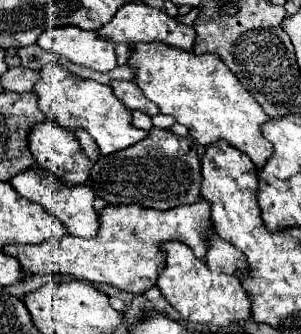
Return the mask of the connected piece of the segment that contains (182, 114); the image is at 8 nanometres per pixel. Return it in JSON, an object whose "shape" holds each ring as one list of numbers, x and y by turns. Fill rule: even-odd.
{"shape":[[138,42,128,46,132,50,128,66,136,72,134,82,140,86,144,96,160,108,162,114,168,114,178,124,184,124,190,138,200,146,222,138,240,152,248,154,250,160,262,168,266,156,270,156,270,142,262,136,262,124,270,120,270,116,262,112,260,104,246,92,246,88,242,88,220,56,212,52,196,56,194,52,178,50,164,42]]}

